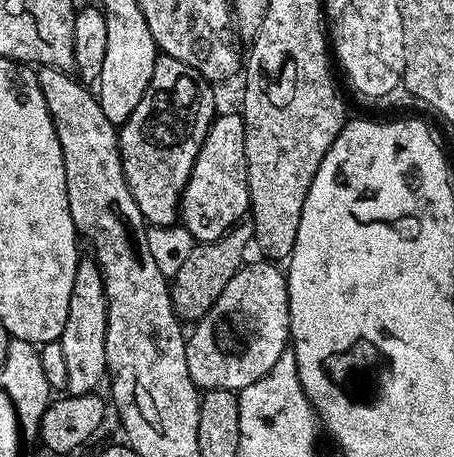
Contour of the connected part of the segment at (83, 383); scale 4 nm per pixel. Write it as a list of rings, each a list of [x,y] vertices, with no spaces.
[[[91,258],[77,261],[75,282],[71,286],[71,302],[67,302],[67,326],[59,343],[62,358],[67,366],[67,382],[64,391],[71,396],[87,396],[102,387],[107,376],[107,298],[101,272]]]

